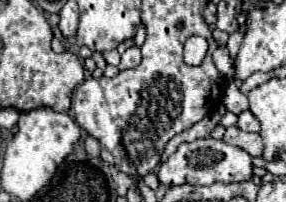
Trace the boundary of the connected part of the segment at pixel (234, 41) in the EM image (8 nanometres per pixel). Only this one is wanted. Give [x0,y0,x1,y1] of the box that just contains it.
[228,24,248,58]

